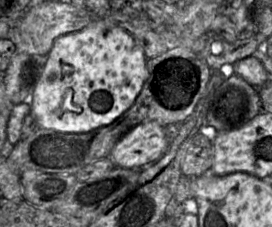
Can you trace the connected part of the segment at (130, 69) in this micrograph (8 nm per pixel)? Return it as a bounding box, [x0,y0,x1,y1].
[30,18,148,133]

